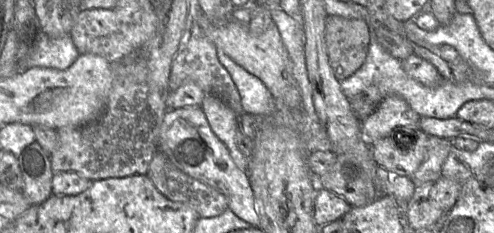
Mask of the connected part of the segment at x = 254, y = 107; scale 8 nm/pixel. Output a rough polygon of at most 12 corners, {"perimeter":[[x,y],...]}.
{"perimeter":[[220,48],[217,56],[239,91],[243,112],[268,117],[275,99],[261,79]]}

